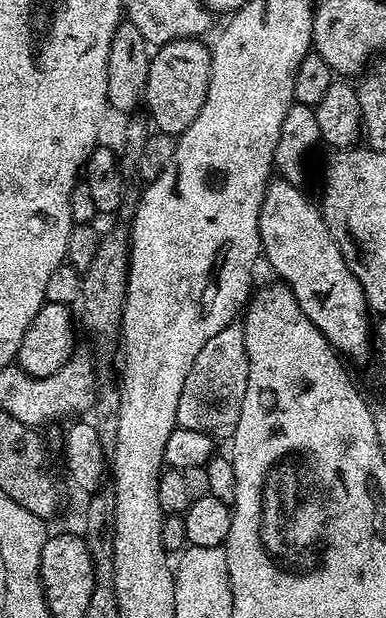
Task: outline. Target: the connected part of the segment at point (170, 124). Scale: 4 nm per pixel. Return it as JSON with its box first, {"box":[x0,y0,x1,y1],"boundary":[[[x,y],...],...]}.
{"box":[143,37,211,135],"boundary":[[[195,37],[179,39],[160,46],[150,56],[143,105],[144,108],[149,108],[149,113],[157,124],[154,125],[156,132],[180,135],[187,131],[187,127],[191,127],[191,123],[195,123],[195,115],[199,115],[203,99],[207,99],[207,83],[211,83],[211,49],[208,44],[204,45],[205,43]]]}

